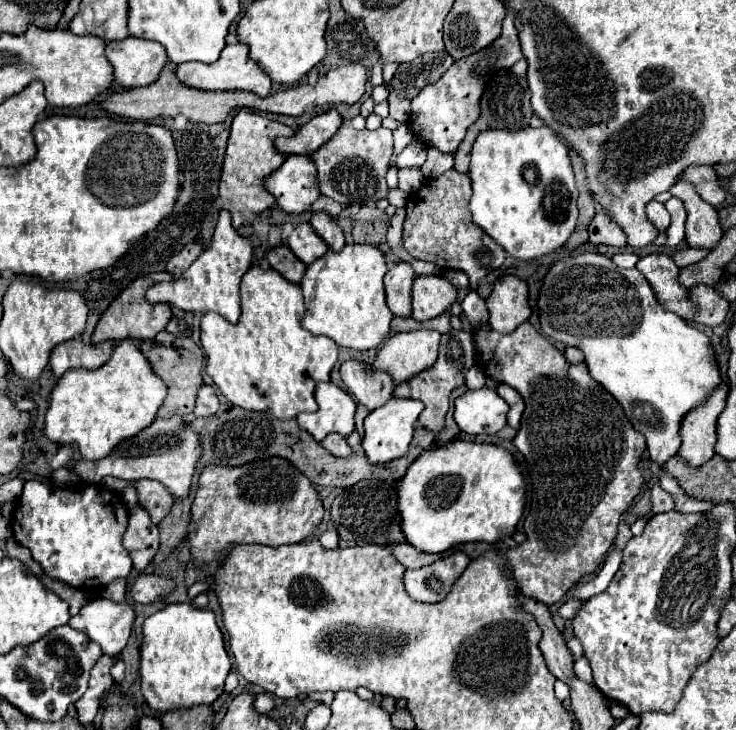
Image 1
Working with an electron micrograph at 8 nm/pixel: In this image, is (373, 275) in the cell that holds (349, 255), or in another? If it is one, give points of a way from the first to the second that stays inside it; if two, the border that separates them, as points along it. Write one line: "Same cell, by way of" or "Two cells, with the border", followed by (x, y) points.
Same cell, by way of (354, 275)

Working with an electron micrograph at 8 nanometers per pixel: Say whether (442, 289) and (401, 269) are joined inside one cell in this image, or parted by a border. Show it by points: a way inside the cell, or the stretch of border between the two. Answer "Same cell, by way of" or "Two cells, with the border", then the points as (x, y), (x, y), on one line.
Two cells, with the border (411, 316), (411, 293), (412, 286), (416, 276)

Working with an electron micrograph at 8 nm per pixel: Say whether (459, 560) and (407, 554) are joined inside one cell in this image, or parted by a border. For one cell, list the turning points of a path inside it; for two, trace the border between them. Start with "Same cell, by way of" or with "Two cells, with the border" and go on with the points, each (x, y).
Two cells, with the border (406, 569), (420, 569), (426, 567), (427, 565), (431, 565), (431, 563), (434, 563), (435, 561), (438, 561), (441, 558)

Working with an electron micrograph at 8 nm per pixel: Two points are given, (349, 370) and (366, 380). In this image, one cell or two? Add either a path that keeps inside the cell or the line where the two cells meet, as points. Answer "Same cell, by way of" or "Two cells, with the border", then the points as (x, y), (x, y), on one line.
Same cell, by way of (354, 382)

